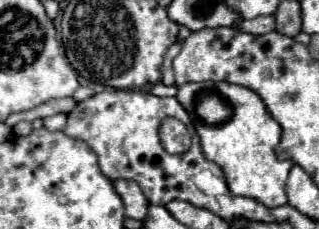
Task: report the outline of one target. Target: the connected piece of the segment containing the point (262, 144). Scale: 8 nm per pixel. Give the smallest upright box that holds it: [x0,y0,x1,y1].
[177,82,293,208]

